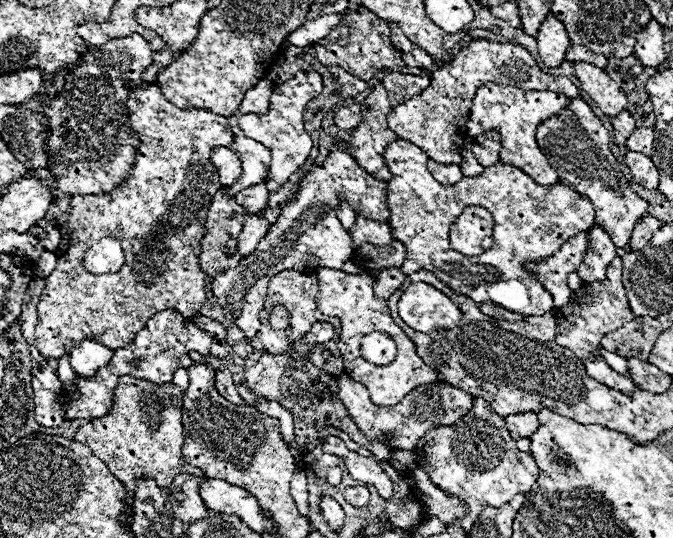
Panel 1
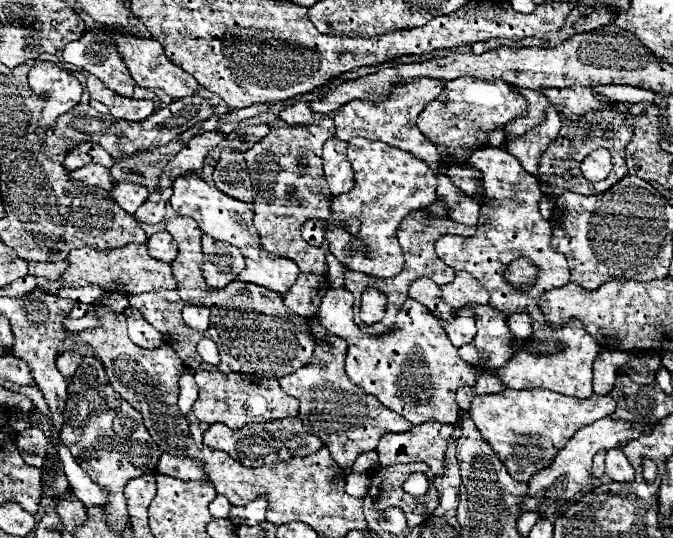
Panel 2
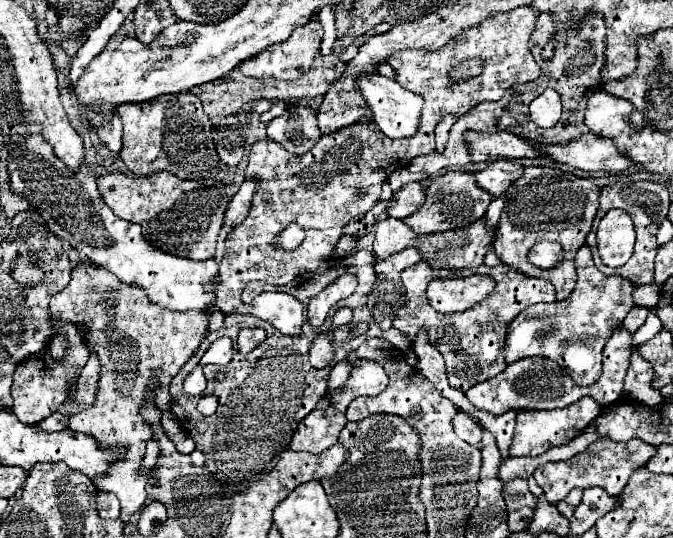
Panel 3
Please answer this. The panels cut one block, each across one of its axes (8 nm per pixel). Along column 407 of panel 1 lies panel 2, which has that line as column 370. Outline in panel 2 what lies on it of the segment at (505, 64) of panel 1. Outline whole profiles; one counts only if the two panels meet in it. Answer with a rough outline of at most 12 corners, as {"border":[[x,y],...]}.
{"border":[[406,80],[384,102],[352,100],[334,116],[336,138],[392,144],[440,164],[416,118],[444,90]]}

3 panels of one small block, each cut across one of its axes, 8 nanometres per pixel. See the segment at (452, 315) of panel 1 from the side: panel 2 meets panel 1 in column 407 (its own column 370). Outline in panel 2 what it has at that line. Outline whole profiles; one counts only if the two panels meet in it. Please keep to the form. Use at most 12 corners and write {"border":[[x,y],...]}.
{"border":[[376,288],[362,294],[360,318],[380,322],[386,298]]}

